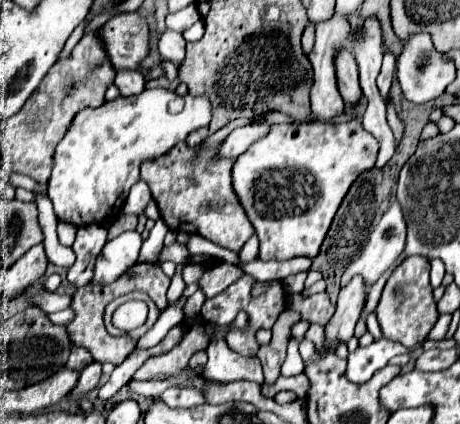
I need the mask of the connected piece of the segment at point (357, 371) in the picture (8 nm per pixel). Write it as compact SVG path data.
M380 338L366 348L360 346L354 352L348 354L346 376L353 383L364 384L374 376L374 372L384 368L390 358L394 358L398 354L410 354L416 348L422 348L422 344L424 342L420 342L420 344L416 344L414 348L408 350L406 346L402 346L396 340Z

